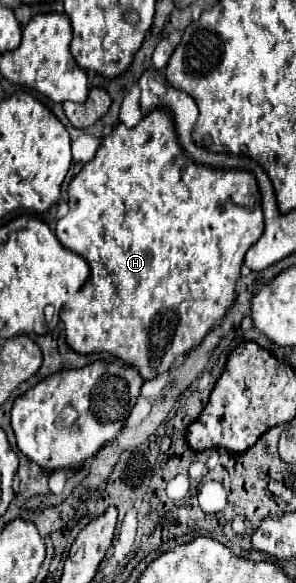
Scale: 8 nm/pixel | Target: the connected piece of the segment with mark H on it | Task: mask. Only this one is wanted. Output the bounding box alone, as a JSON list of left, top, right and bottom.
[55,107,263,379]

